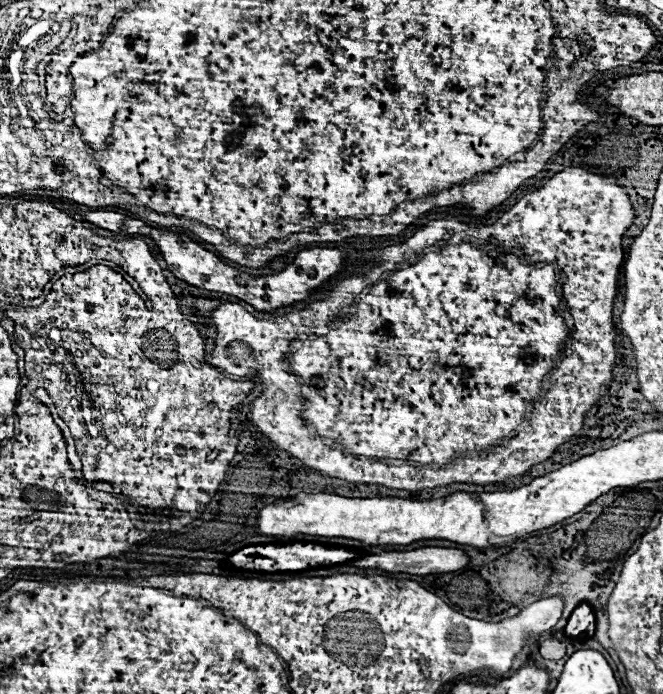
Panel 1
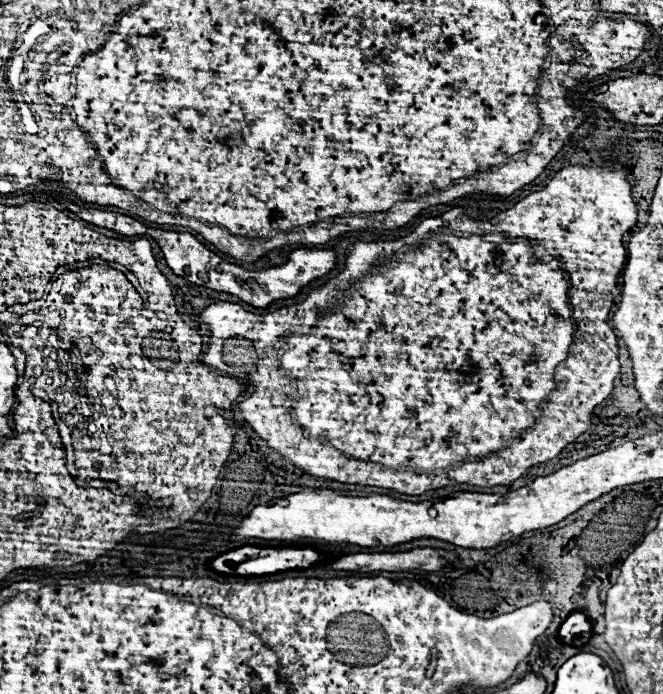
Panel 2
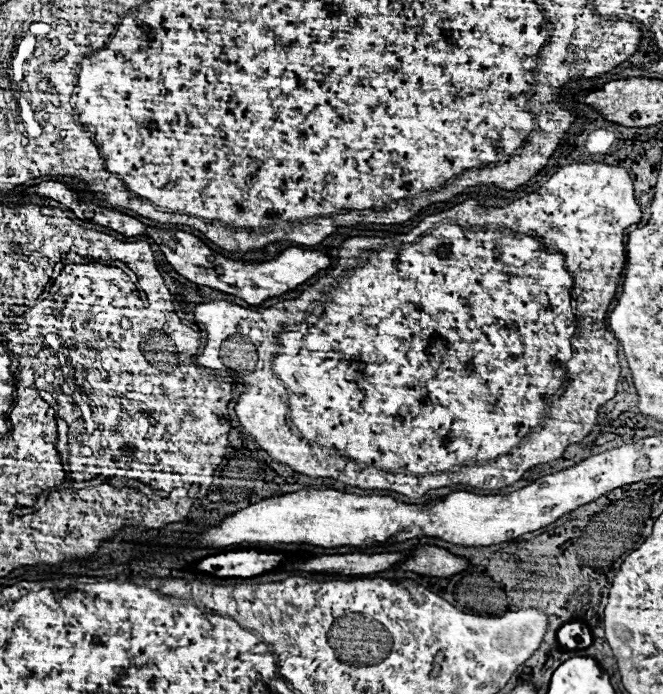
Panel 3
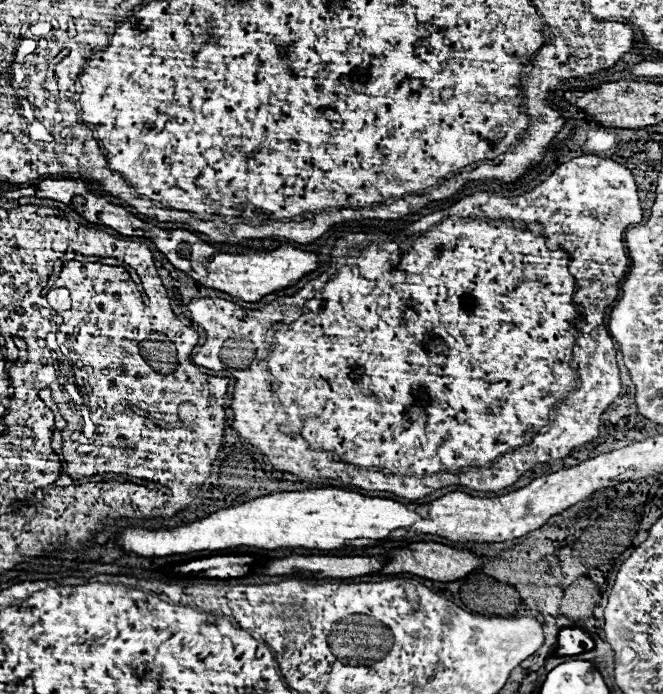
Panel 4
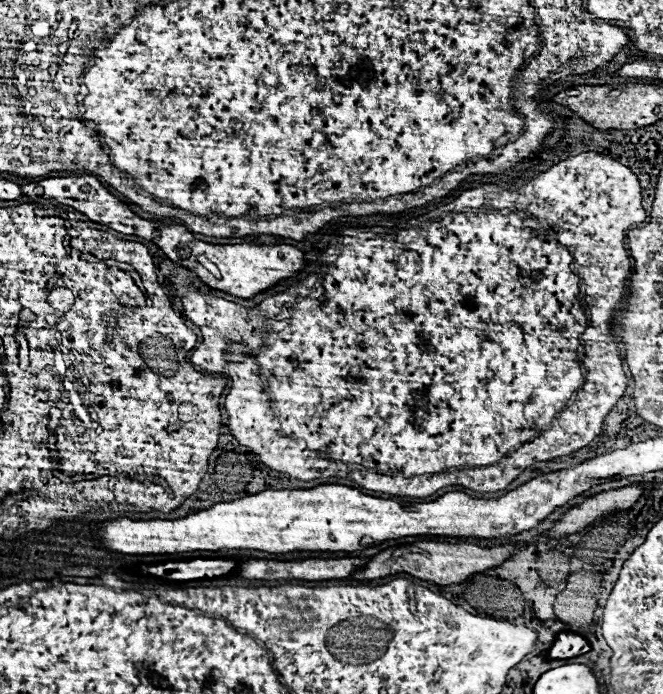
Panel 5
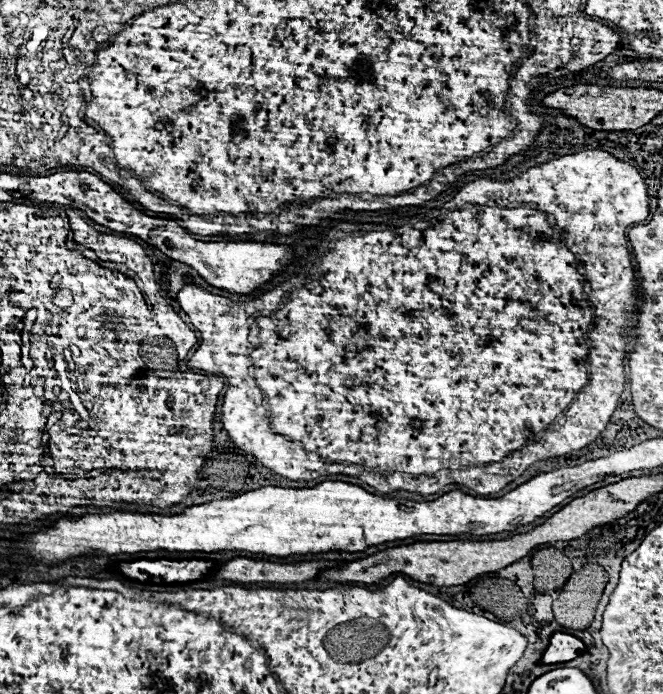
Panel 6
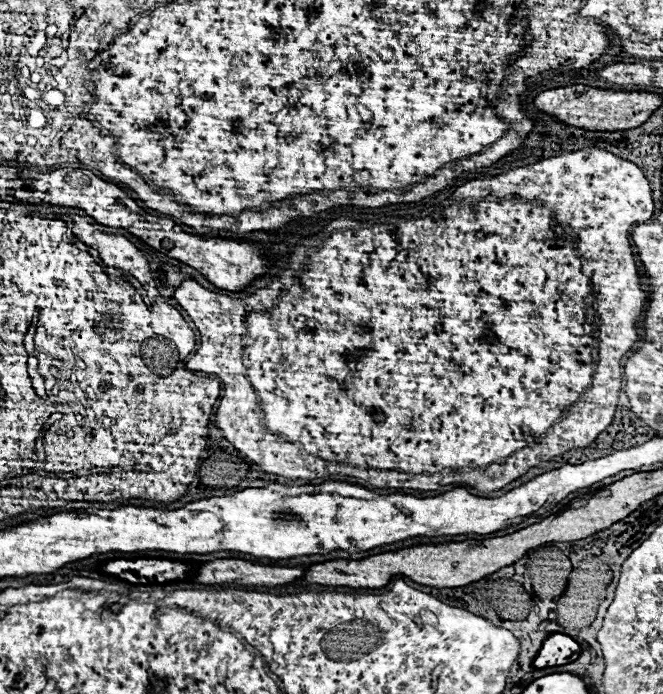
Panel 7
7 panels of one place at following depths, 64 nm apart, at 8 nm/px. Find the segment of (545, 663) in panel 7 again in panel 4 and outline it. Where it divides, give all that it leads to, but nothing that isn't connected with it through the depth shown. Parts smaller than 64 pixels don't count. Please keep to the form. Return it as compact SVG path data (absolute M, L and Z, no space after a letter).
M562 628L558 634L558 646L556 646L558 656L574 656L588 652L592 648L594 648L592 638L580 628Z

